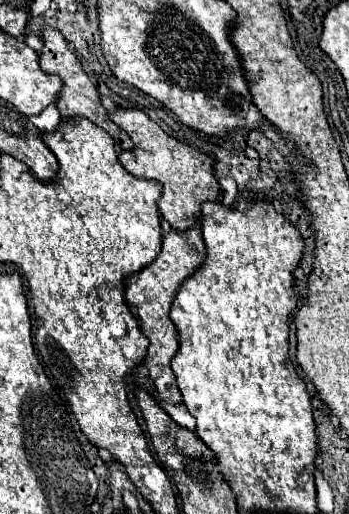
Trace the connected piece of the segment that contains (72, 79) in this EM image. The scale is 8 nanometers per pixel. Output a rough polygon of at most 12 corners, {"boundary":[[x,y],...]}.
{"boundary":[[44,27],[40,67],[64,81],[64,121],[92,121],[130,151],[134,143],[112,123],[100,93],[60,31]]}

